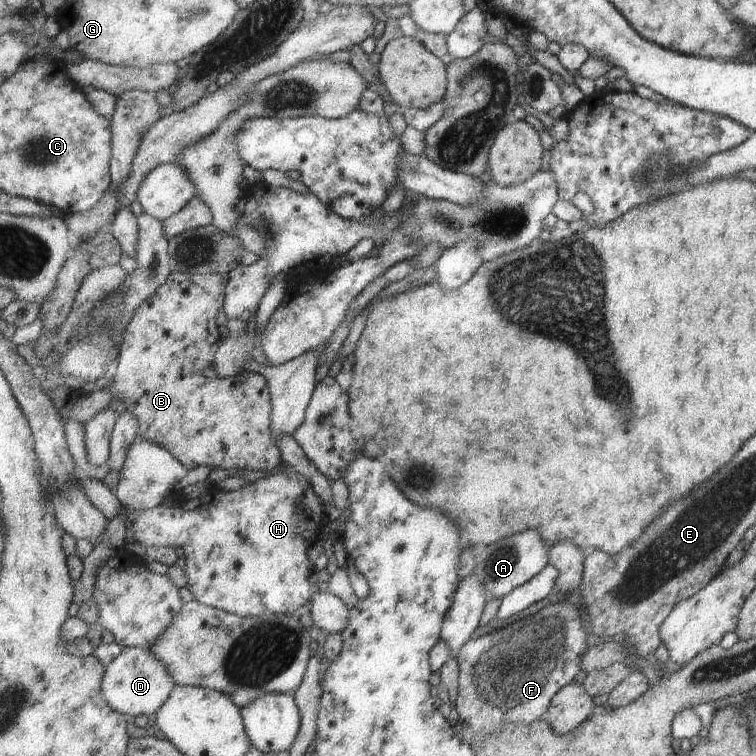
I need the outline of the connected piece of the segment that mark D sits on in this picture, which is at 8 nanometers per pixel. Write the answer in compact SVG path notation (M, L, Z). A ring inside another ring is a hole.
M124 647L123 652L106 666L103 680L103 694L105 700L122 715L129 717L149 716L157 714L161 706L171 698L173 689L176 688L176 680L168 673L167 666L161 659L158 659L149 648L145 647Z

